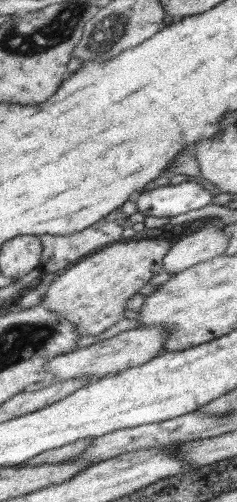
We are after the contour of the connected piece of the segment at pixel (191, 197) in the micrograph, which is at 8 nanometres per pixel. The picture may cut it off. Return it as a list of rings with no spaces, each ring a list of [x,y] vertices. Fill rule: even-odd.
[[[190,180],[180,185],[158,187],[143,191],[134,199],[137,211],[152,217],[169,217],[188,213],[210,205],[215,193],[207,191],[202,185]]]

